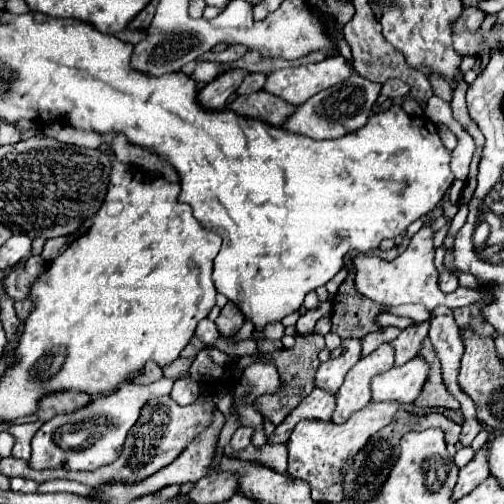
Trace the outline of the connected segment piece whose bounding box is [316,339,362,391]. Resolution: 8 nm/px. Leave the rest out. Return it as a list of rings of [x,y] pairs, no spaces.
[[[344,339],[342,345],[330,353],[330,359],[326,363],[320,363],[316,373],[316,387],[322,387],[326,391],[338,391],[344,383],[346,373],[360,359],[360,355],[360,339]]]

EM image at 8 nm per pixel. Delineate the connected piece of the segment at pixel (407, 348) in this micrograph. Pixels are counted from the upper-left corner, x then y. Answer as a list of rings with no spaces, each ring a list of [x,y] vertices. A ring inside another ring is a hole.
[[[422,321],[422,323],[414,323],[410,327],[406,327],[394,341],[392,347],[396,351],[396,365],[406,363],[408,359],[412,359],[414,355],[418,355],[422,341],[428,337],[428,327],[430,321]]]

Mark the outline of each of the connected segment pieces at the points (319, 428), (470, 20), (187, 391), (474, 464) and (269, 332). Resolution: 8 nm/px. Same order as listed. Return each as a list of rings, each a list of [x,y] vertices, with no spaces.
[[[368,403],[364,409],[352,413],[352,417],[344,423],[332,423],[332,421],[300,421],[288,441],[288,471],[296,479],[304,479],[310,483],[312,499],[316,503],[320,501],[342,501],[344,499],[344,471],[352,465],[352,459],[356,457],[356,451],[368,443],[368,439],[384,429],[392,419],[396,417],[400,409],[400,403]]]
[[[466,7],[466,9],[462,11],[462,15],[458,17],[458,21],[454,23],[454,33],[480,29],[484,17],[486,17],[486,13],[480,11],[480,7]]]
[[[186,377],[175,381],[170,396],[178,405],[186,406],[195,400],[194,397],[198,396],[198,390],[197,382]]]
[[[488,443],[478,449],[478,453],[474,455],[474,459],[460,469],[460,475],[458,475],[458,483],[452,491],[452,501],[458,501],[460,497],[468,495],[476,485],[480,485],[484,479],[490,477],[488,473]]]
[[[274,321],[274,323],[268,323],[262,331],[254,331],[252,333],[252,339],[258,339],[258,337],[264,337],[264,339],[282,339],[284,335],[284,325],[280,321]]]

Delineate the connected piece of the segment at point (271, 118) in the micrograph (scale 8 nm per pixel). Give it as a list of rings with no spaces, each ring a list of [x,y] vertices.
[[[256,91],[252,95],[240,95],[226,107],[236,111],[238,115],[260,117],[262,121],[268,121],[270,125],[282,125],[292,115],[292,111],[296,111],[294,105],[290,105],[288,101],[276,97],[268,91]]]

